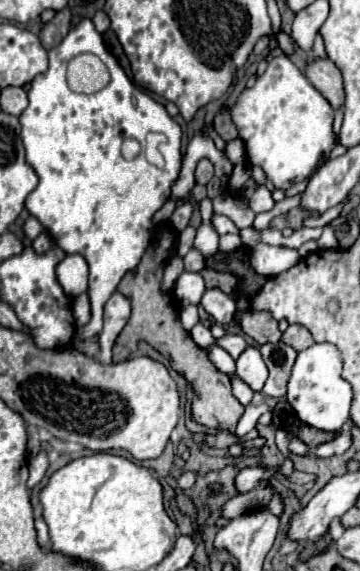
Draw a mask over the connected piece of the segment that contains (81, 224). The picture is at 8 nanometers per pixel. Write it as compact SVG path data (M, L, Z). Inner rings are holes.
M83 19L69 35L49 51L49 69L47 73L37 75L31 81L29 87L29 105L27 109L19 115L21 121L21 139L27 151L27 163L35 169L39 183L31 191L31 195L25 201L25 207L31 211L33 217L37 217L47 231L55 239L59 239L59 247L65 253L79 253L87 259L89 263L89 301L91 301L91 321L81 327L81 341L79 341L79 351L83 351L89 357L97 357L99 353L99 343L95 335L103 327L103 305L105 301L115 293L121 277L129 271L135 269L143 251L151 243L151 231L153 223L151 217L153 213L169 199L169 189L171 183L179 175L181 167L181 127L169 117L165 107L151 99L145 91L141 91L137 85L129 81L117 59L107 51L101 33L93 27L91 19ZM79 53L95 53L101 57L101 61L107 65L111 73L111 83L93 93L93 95L83 95L83 93L73 93L65 81L65 71L67 63L79 55ZM149 131L165 133L167 143L165 143L165 167L157 169L151 163L147 163L145 155L139 155L131 161L125 161L121 155L121 143L125 137L137 139L141 145L145 145L145 135Z

